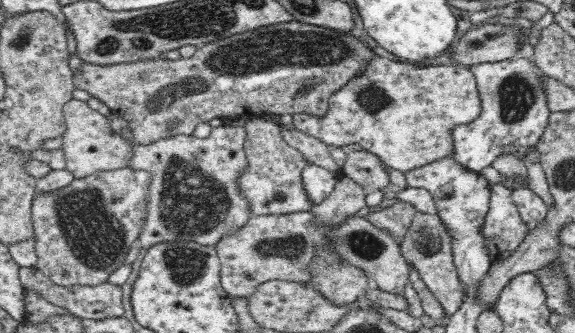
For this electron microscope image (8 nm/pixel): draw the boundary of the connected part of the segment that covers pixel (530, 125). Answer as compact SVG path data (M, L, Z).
M521 54L516 58L479 63L468 68L476 76L483 113L469 126L456 128L453 158L462 170L477 174L492 165L498 155L513 154L522 158L524 154L521 151L541 139L552 111L548 106L546 76L530 55Z

